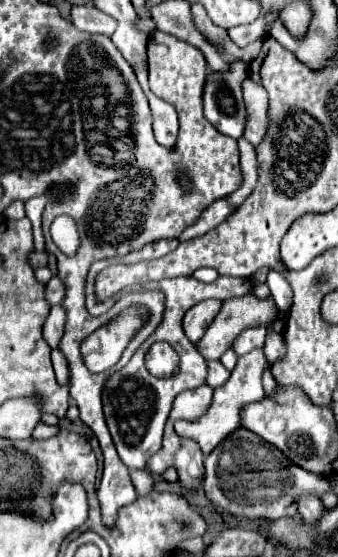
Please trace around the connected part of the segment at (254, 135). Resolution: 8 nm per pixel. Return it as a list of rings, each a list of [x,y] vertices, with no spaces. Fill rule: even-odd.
[[[250,77],[244,79],[242,93],[244,93],[246,109],[248,109],[248,123],[246,123],[244,137],[254,147],[258,147],[268,131],[268,125],[270,125],[270,121],[268,121],[268,93],[262,85],[256,85]]]

